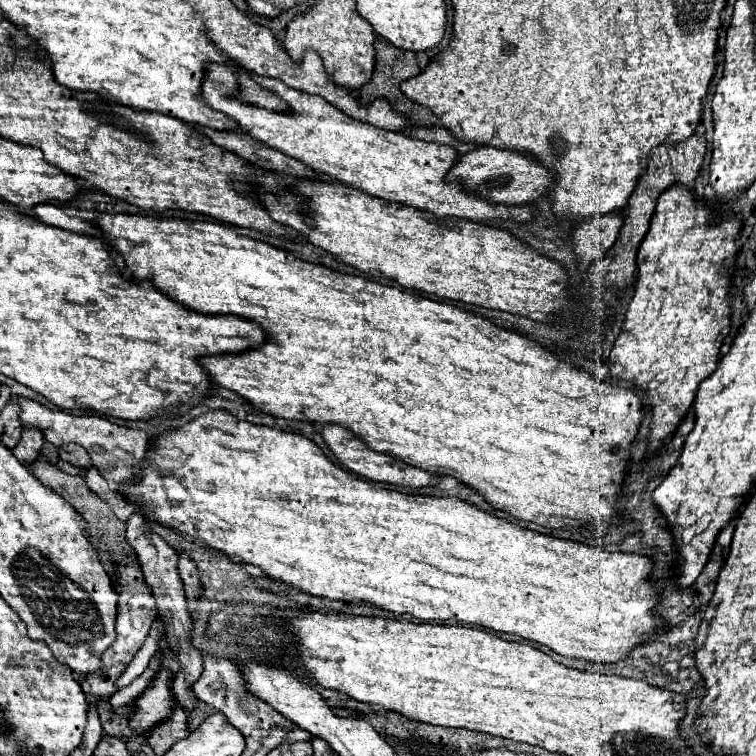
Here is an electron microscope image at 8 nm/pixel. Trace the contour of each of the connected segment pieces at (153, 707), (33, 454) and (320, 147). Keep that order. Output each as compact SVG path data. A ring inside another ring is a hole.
M162 673L154 689L146 689L142 695L138 695L138 709L134 709L130 717L130 725L144 733L150 729L150 725L154 725L154 721L162 721L162 717L170 713L170 693L172 691L170 685L166 685L166 673ZM140 719L144 719L144 723Z
M24 427L22 439L12 449L12 455L18 455L18 459L20 459L22 465L32 465L34 459L38 457L38 453L40 453L42 445L44 445L42 433L38 433L38 429L34 429L34 427Z
M210 63L206 67L206 75L202 79L202 99L206 105L210 105L216 111L222 111L228 115L236 125L248 133L254 141L264 143L276 151L288 153L296 161L306 163L308 167L320 171L322 175L328 175L330 179L336 179L340 183L346 183L350 187L356 187L372 197L390 201L390 203L404 203L422 211L430 211L436 217L456 217L456 219L470 219L470 221L490 221L490 219L516 219L516 221L530 221L534 209L530 205L490 205L486 201L480 201L474 195L468 195L458 183L446 183L444 175L450 171L450 167L456 163L456 151L444 145L426 143L420 139L410 139L406 135L400 135L396 131L380 129L370 123L362 123L358 119L348 117L334 105L330 105L324 97L310 95L298 89L292 89L284 85L280 79L262 77L252 71L248 71L254 81L262 89L268 89L270 93L282 97L282 101L288 105L288 111L270 111L262 109L258 105L246 103L238 99L238 71L230 65ZM210 81L218 81L222 85L230 85L230 95L222 95L214 87L210 87Z

